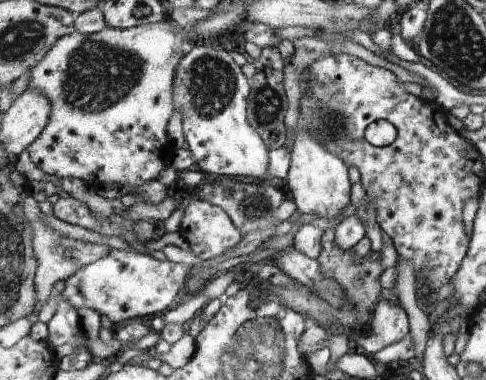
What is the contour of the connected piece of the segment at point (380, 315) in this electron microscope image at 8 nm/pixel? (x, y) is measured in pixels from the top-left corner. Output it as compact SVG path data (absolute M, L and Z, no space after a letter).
M382 299L374 312L371 334L362 337L348 331L351 340L356 340L368 356L402 340L411 333L411 323L407 311L396 301Z

